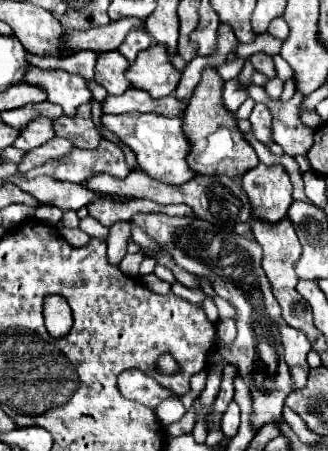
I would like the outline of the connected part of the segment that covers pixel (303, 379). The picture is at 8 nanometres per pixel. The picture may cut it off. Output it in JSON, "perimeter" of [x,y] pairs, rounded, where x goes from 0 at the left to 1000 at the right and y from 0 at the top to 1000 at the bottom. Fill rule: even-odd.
{"perimeter":[[[851,705],[845,714],[857,732],[857,754],[869,767],[869,803],[887,820],[887,865],[918,865],[918,856],[936,851],[936,829],[942,829],[942,807],[936,807],[936,785],[948,776],[948,763],[936,758],[936,745],[863,714]]]}

